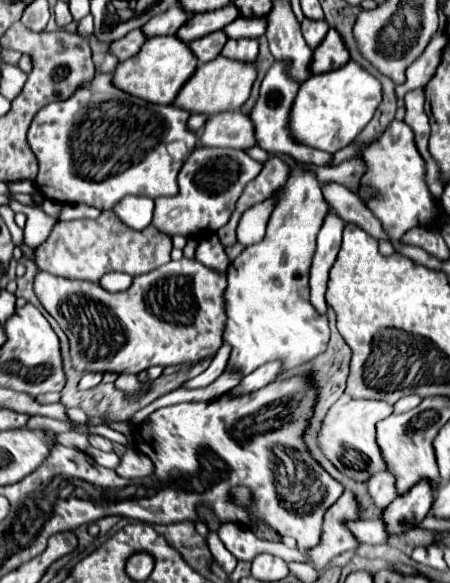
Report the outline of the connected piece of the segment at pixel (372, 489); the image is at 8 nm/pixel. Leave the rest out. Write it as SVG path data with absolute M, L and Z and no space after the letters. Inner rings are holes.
M387 471L375 473L367 481L367 487L369 487L369 495L371 495L375 507L379 507L379 509L387 507L387 503L391 503L397 497L395 487L393 487L393 479L391 479L391 475L387 475Z

